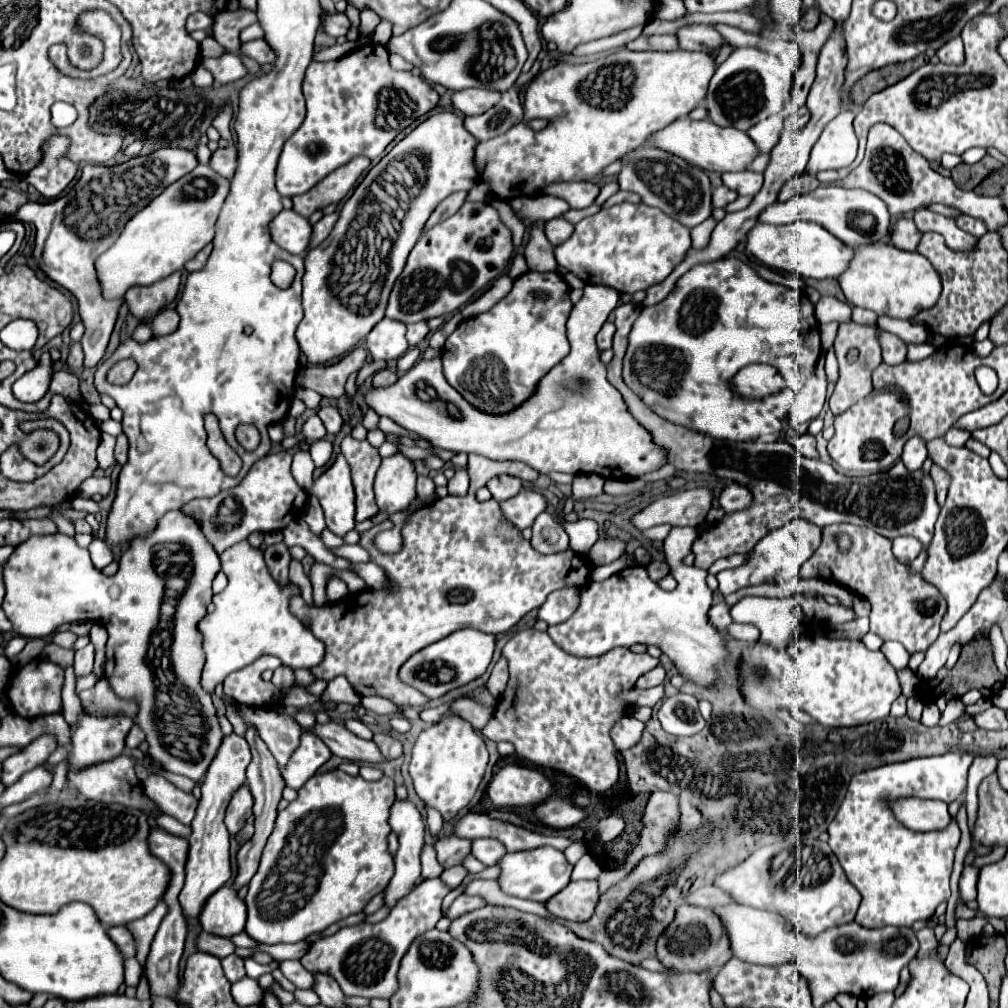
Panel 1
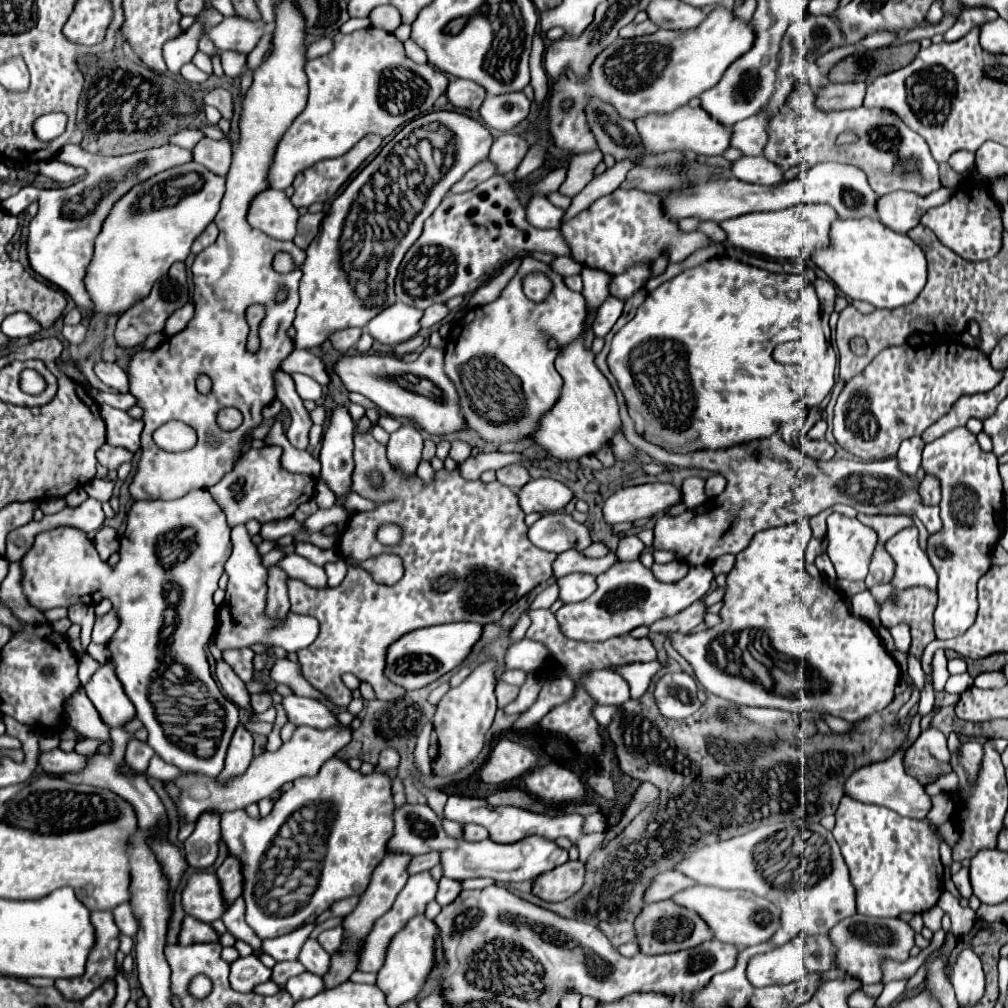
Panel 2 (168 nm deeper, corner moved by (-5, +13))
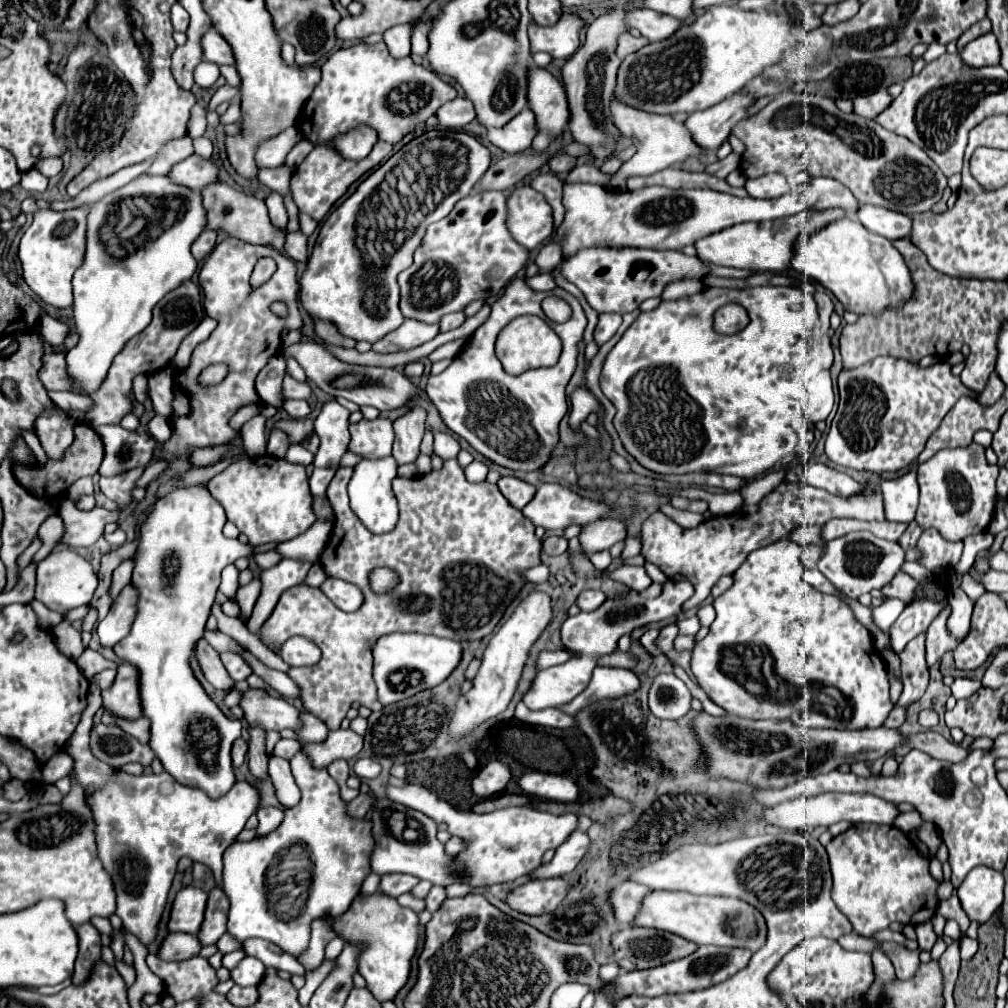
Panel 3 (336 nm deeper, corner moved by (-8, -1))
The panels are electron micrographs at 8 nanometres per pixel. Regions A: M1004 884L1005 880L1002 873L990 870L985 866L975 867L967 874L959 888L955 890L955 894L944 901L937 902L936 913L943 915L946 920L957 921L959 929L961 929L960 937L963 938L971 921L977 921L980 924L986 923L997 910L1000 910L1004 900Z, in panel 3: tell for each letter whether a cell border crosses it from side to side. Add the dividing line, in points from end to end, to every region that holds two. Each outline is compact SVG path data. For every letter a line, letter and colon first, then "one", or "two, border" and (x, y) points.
A: two, border (955, 892), (962, 911), (970, 921)

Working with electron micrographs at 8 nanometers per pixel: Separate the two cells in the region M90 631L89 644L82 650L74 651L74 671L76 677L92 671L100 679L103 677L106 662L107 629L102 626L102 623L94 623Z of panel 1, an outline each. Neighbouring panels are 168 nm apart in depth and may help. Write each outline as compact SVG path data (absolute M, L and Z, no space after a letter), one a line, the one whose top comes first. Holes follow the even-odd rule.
M94 623L90 631L90 642L94 644L94 647L96 649L96 658L94 661L94 668L92 672L94 672L97 675L97 678L100 679L103 677L106 662L105 647L108 640L107 629L102 626L102 623Z
M91 642L82 650L74 651L74 671L76 677L89 674L94 668L95 658L96 649Z

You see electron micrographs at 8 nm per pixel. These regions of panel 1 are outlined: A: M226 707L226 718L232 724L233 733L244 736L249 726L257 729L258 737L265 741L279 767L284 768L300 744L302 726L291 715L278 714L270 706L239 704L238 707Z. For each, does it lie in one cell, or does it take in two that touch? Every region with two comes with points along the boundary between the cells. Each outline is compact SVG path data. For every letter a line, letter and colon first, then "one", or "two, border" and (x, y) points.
A: one

